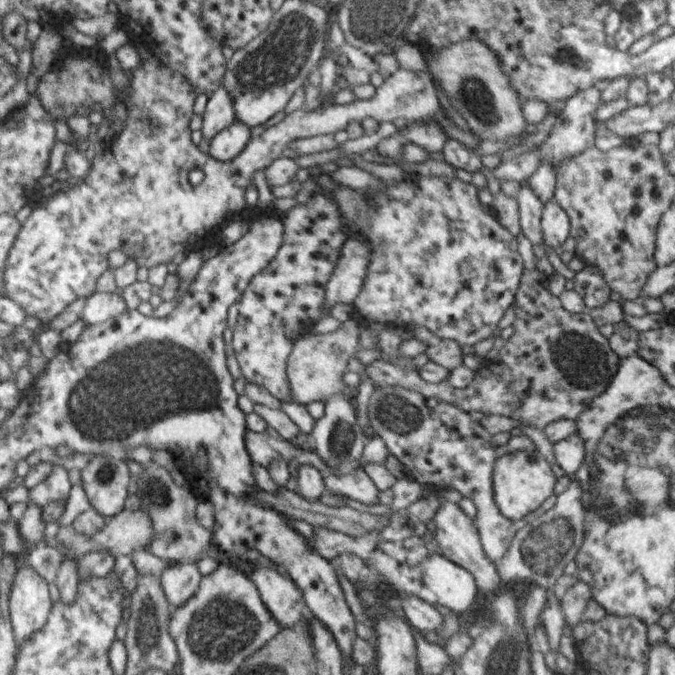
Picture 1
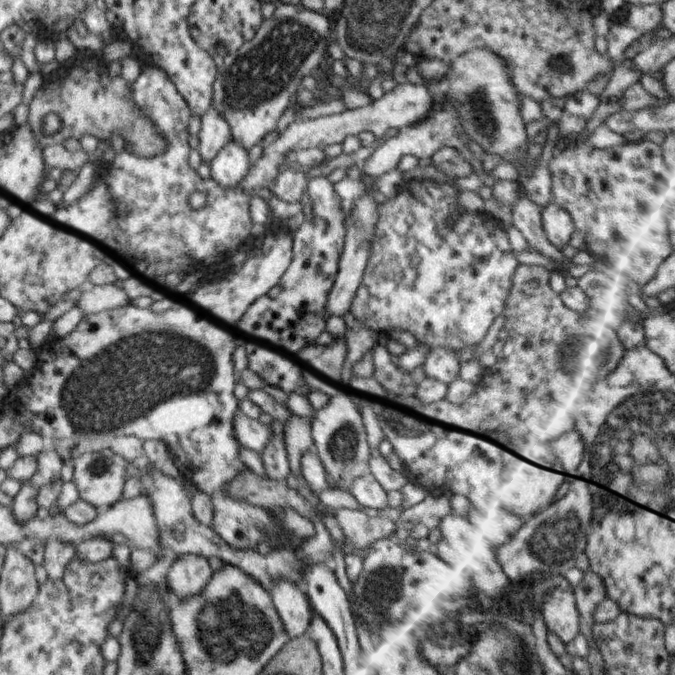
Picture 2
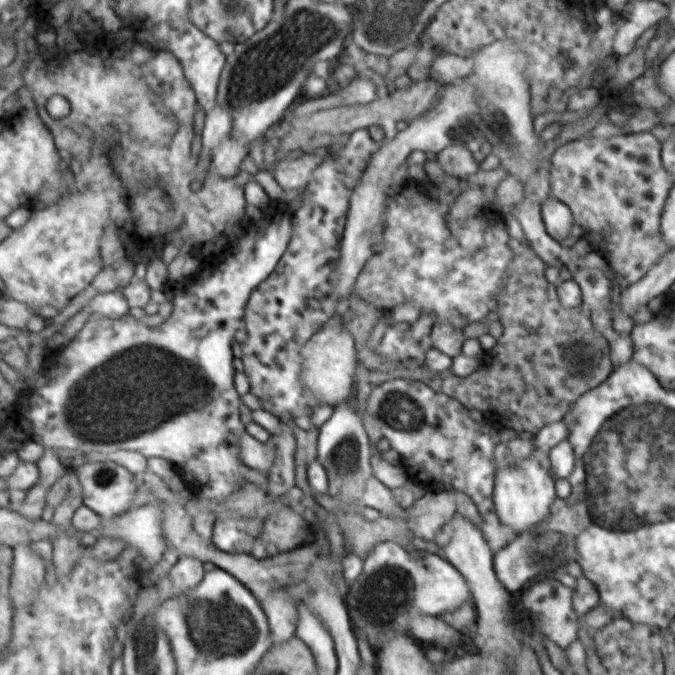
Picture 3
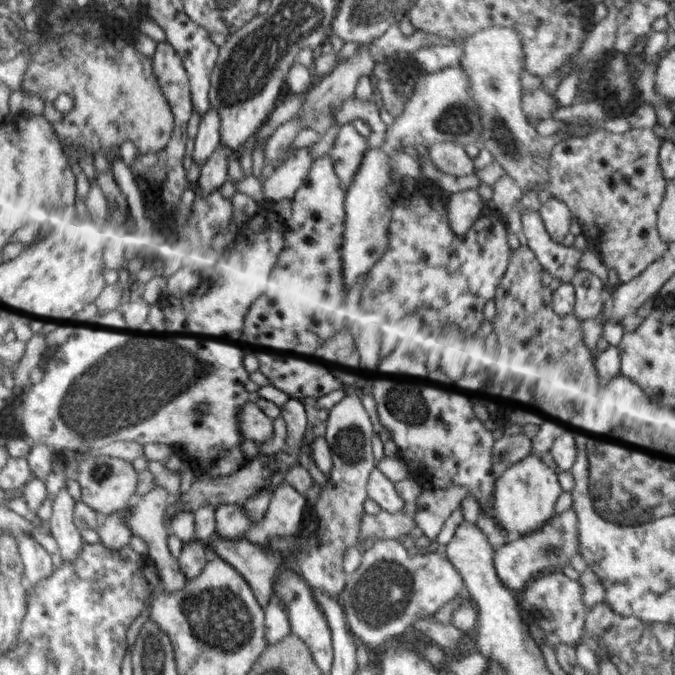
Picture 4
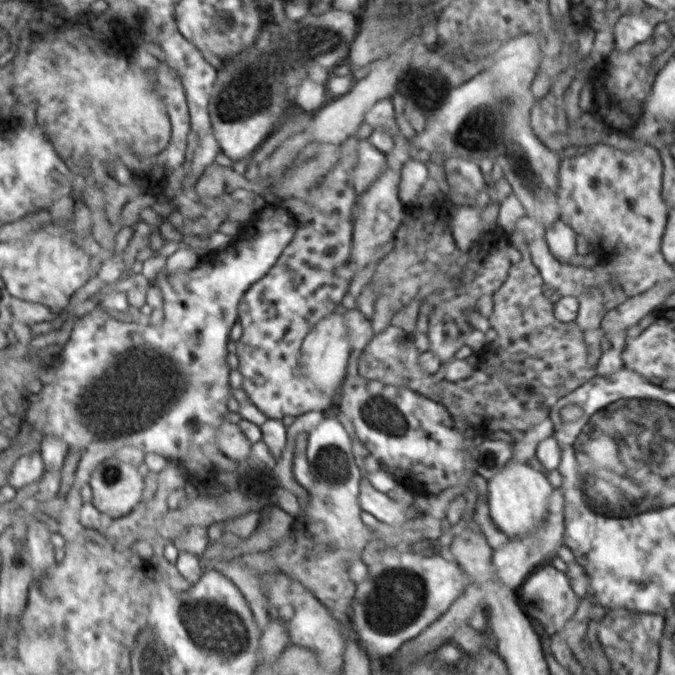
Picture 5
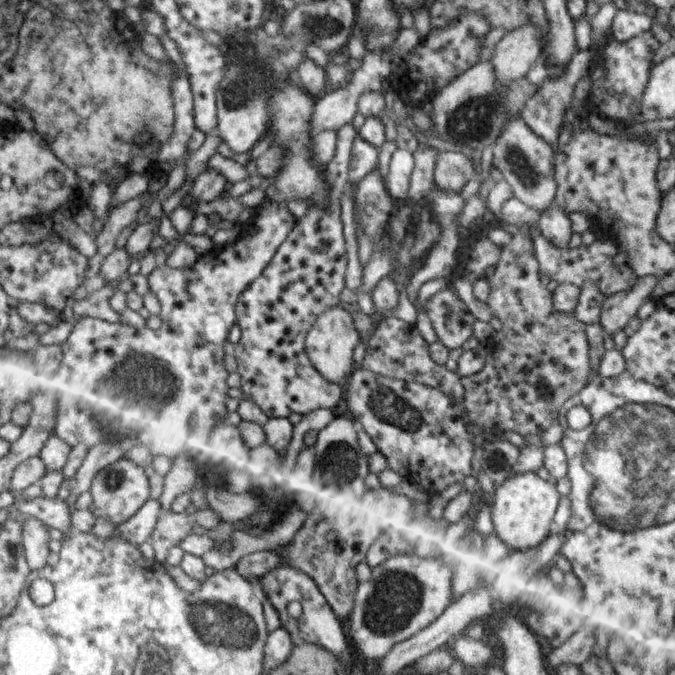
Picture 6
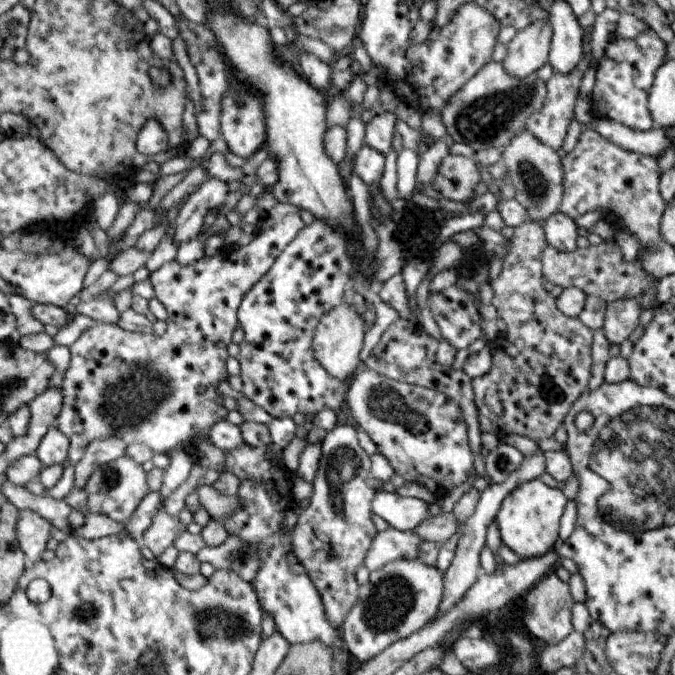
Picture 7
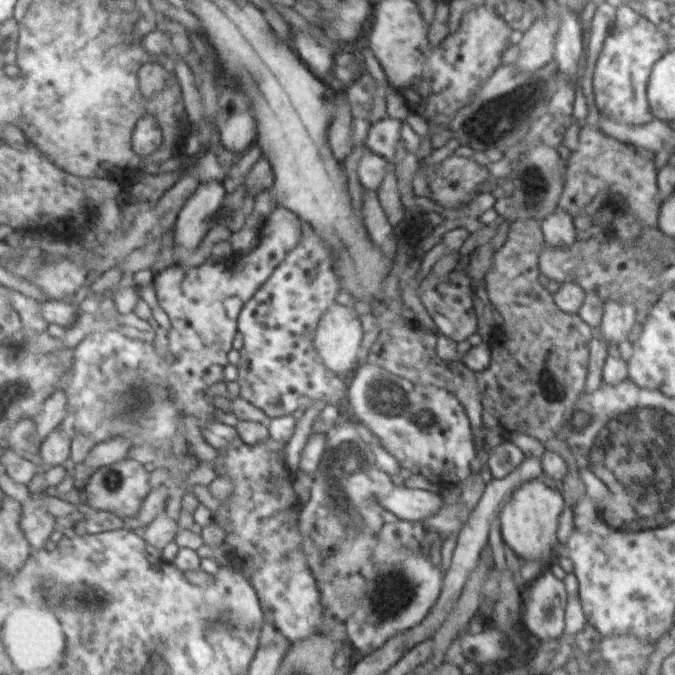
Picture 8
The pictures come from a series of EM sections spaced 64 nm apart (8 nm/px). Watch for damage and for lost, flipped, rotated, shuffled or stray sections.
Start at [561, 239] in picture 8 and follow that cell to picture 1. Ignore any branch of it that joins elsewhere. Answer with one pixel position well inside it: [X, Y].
[555, 227]

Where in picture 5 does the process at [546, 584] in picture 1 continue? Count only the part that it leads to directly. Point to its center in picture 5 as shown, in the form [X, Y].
[511, 565]

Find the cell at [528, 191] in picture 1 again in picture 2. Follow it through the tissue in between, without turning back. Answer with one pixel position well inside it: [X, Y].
[527, 216]

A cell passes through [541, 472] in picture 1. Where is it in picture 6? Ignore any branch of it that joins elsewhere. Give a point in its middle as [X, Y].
[523, 506]

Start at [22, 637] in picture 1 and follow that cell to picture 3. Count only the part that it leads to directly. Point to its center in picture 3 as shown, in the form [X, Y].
[28, 574]

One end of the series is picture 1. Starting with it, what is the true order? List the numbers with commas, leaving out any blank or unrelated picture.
1, 2, 3, 4, 5, 6, 7, 8

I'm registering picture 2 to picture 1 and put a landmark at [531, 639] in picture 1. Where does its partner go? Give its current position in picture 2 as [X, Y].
[538, 635]

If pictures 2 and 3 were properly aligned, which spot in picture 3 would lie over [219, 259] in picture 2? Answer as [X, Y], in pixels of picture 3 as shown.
[217, 241]

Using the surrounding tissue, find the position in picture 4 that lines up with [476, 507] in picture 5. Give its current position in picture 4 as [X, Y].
[483, 507]

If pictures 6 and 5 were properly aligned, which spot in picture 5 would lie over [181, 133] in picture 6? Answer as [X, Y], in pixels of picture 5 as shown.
[178, 141]

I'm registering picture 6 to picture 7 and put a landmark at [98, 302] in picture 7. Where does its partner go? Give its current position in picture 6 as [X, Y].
[94, 300]

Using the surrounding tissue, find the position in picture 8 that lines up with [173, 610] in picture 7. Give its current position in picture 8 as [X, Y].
[175, 603]

